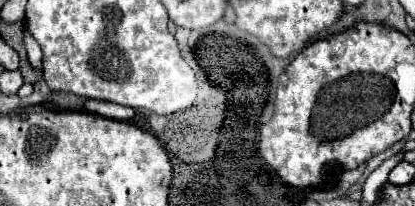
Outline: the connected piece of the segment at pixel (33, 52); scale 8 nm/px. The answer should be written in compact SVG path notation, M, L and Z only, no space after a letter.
M24 31L24 43L26 43L26 51L28 51L28 59L30 59L32 67L42 71L42 49L40 49L40 45L26 31Z

